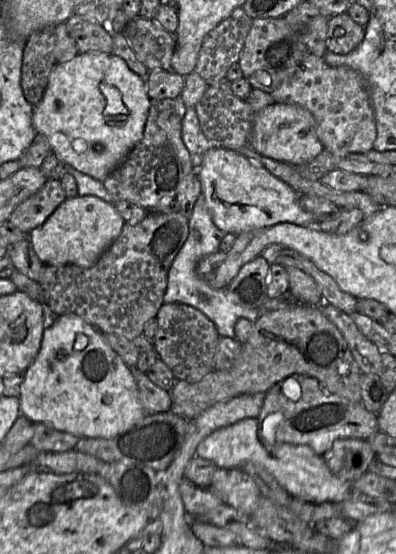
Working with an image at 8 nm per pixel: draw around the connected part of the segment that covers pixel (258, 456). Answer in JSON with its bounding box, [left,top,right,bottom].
[196,418,353,503]

